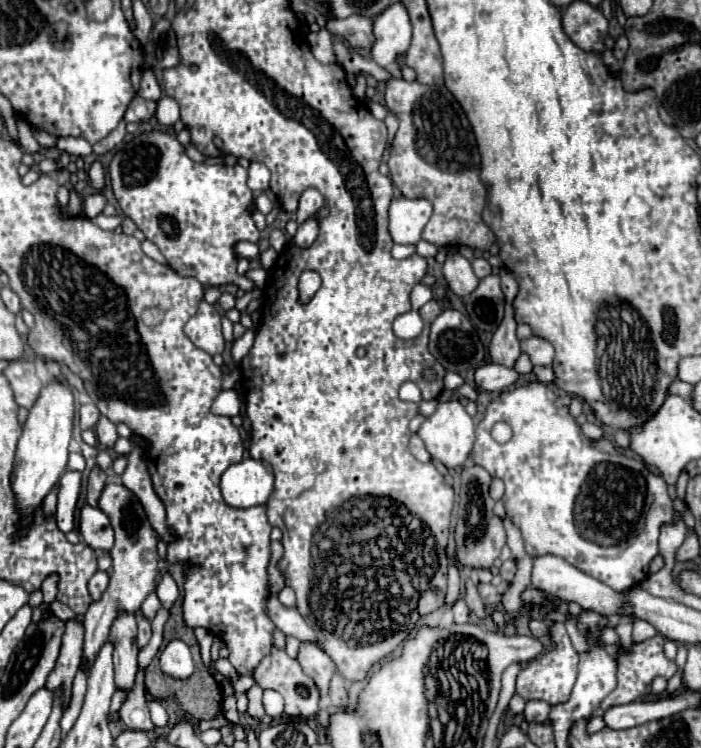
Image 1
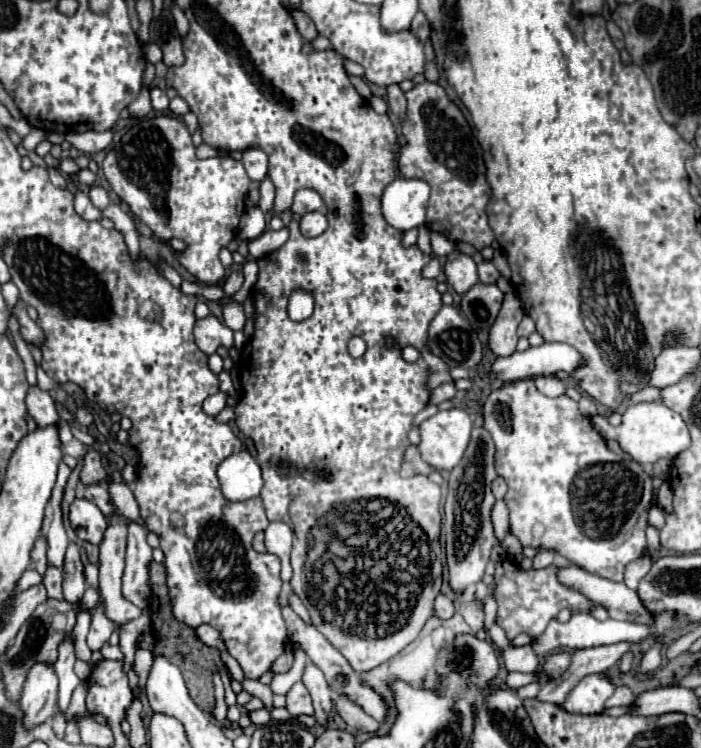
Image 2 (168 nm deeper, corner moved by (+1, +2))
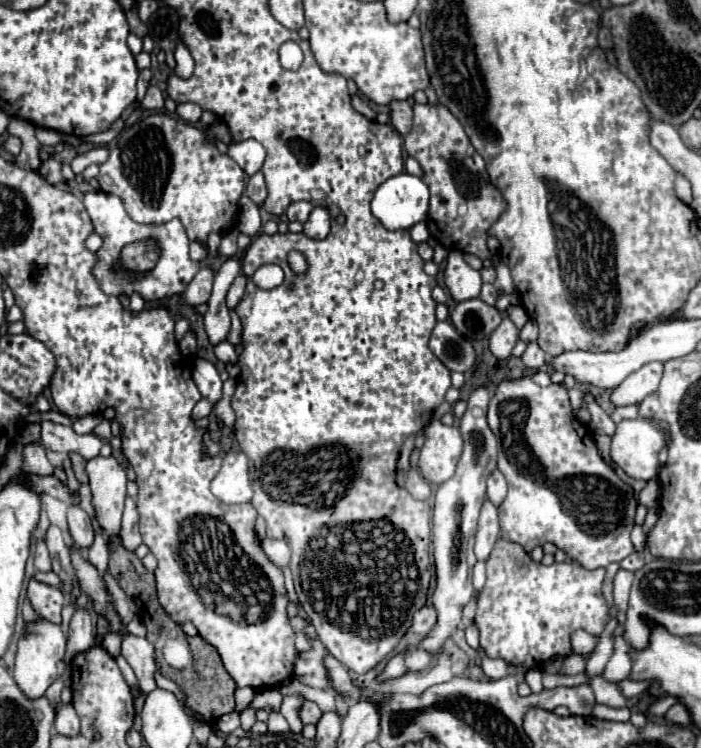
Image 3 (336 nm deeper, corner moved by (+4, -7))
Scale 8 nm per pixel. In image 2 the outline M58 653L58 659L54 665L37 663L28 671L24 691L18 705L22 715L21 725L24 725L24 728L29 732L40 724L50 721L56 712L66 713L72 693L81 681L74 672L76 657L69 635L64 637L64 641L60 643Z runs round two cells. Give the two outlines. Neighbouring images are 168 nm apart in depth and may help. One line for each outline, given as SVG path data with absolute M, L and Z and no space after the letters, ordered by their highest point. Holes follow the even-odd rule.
M69 635L64 637L64 641L60 643L58 653L57 662L53 665L59 681L56 712L66 713L72 699L72 693L81 681L74 672L76 657Z
M41 663L28 671L24 691L18 702L21 710L21 725L32 731L40 724L50 721L56 713L58 677L53 665Z

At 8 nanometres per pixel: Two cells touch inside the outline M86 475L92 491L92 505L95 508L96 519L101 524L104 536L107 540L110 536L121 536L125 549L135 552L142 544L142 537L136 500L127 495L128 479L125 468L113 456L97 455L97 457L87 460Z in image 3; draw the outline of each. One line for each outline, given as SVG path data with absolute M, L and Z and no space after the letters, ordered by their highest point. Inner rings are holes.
M97 455L87 460L86 475L92 491L92 505L104 536L119 536L127 495L128 479L125 468L115 457Z
M131 497L125 498L119 536L121 536L123 546L128 551L135 552L139 545L142 544L139 512L136 507L136 500Z

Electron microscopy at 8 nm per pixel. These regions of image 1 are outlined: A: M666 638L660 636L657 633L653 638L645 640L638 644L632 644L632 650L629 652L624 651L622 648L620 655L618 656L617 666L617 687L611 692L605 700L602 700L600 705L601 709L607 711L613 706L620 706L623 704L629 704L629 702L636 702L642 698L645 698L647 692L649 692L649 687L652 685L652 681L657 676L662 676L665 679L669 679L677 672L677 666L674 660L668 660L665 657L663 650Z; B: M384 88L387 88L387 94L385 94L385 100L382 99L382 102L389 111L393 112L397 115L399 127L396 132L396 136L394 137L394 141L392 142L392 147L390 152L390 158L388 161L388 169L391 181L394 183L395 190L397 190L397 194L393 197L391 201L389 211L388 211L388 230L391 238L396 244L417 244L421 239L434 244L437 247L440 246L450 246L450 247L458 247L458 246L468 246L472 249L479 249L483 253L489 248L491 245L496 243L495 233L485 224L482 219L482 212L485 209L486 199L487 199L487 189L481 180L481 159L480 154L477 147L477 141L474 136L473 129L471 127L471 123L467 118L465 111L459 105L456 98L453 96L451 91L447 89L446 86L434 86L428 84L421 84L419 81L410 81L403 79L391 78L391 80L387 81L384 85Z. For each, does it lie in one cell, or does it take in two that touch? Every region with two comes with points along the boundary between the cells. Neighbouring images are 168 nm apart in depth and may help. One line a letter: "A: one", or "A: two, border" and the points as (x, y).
A: one
B: two, border (397, 193), (407, 197), (424, 196), (429, 201), (432, 210), (422, 228), (422, 238)

